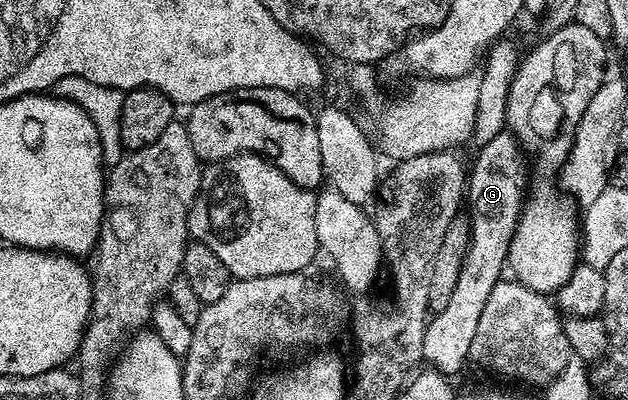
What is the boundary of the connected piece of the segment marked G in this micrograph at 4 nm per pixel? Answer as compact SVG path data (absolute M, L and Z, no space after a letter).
M511 132L496 133L476 153L476 166L466 177L466 216L470 222L468 250L454 291L442 311L432 313L422 339L422 358L439 373L453 375L469 364L470 343L490 291L505 276L510 239L518 227L526 196L526 154Z

